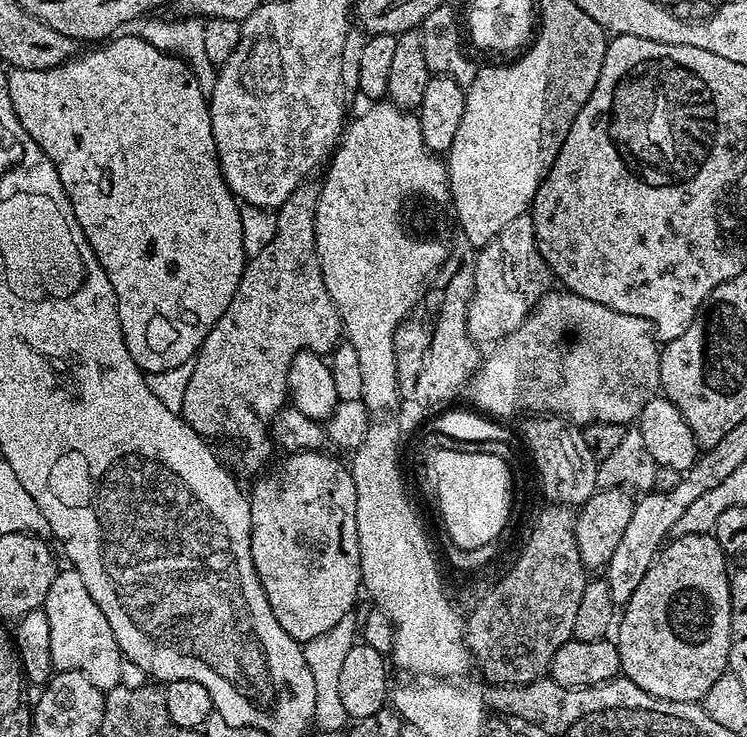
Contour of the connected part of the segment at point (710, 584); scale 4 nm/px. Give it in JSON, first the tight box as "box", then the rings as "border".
{"box":[614,532,731,702],"border":[[[703,532],[702,534],[690,534],[689,536],[676,536],[671,542],[665,543],[659,556],[653,560],[650,570],[646,570],[646,578],[638,582],[638,590],[630,594],[630,602],[623,605],[622,615],[618,620],[618,627],[614,632],[614,643],[620,655],[620,671],[623,679],[634,682],[646,694],[654,694],[663,700],[673,700],[674,702],[693,702],[703,701],[706,690],[718,682],[718,678],[723,672],[729,671],[728,655],[731,650],[731,582],[730,569],[728,570],[729,557],[718,546],[715,535]]]}

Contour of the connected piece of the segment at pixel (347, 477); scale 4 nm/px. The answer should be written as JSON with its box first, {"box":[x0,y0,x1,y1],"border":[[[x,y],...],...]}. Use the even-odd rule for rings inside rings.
{"box":[250,451,362,642],"border":[[[327,451],[285,455],[285,460],[278,461],[276,465],[273,463],[260,474],[265,476],[257,478],[252,492],[250,488],[250,554],[254,570],[260,575],[260,585],[270,602],[270,610],[274,610],[274,618],[278,618],[278,626],[282,626],[290,638],[301,642],[326,634],[330,626],[338,626],[338,622],[342,622],[342,618],[353,611],[356,595],[361,595],[362,592],[356,517],[358,494],[351,471],[328,455]]]}

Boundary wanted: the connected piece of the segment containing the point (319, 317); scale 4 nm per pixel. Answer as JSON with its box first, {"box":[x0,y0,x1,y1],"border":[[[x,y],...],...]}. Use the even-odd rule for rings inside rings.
{"box":[179,183,342,469],"border":[[[302,183],[275,211],[274,238],[245,263],[230,306],[226,306],[222,318],[218,318],[214,330],[210,330],[194,357],[186,398],[182,398],[179,415],[184,421],[202,437],[225,436],[228,440],[237,440],[244,447],[244,464],[248,468],[263,469],[269,463],[268,455],[274,452],[270,425],[273,416],[289,399],[288,371],[294,354],[303,351],[328,354],[342,340],[340,315],[326,290],[316,253],[314,222],[318,196],[319,187],[315,183]]]}

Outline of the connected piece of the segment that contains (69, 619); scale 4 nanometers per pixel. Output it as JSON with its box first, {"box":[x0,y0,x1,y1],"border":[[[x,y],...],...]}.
{"box":[44,570,124,689],"border":[[[74,570],[57,571],[50,586],[50,594],[44,599],[46,622],[50,622],[50,658],[56,672],[81,672],[102,689],[115,688],[120,683],[124,657],[106,614],[98,610],[98,602],[90,598],[86,582]]]}

